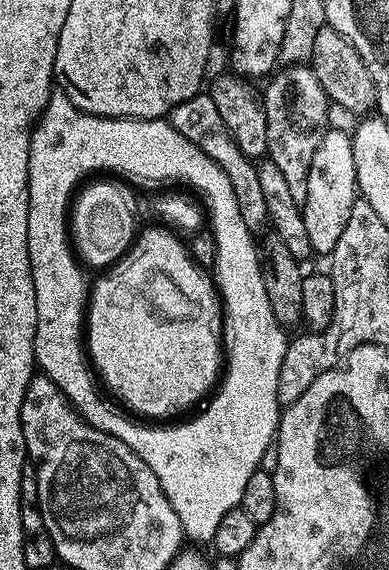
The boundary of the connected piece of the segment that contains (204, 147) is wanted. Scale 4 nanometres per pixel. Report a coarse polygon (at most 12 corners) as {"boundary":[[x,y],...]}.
{"boundary":[[210,92],[169,120],[225,171],[245,227],[267,221],[257,168],[233,143]]}

